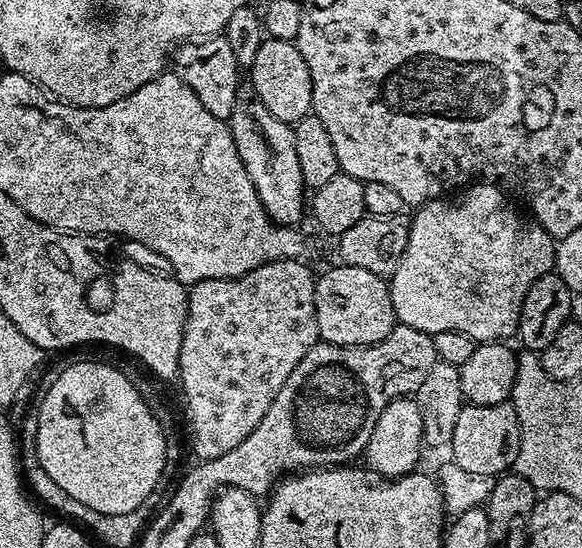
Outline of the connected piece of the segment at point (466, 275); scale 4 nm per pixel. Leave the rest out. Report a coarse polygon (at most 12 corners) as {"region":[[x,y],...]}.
{"region":[[474,182],[416,207],[398,323],[512,339],[553,237]]}

